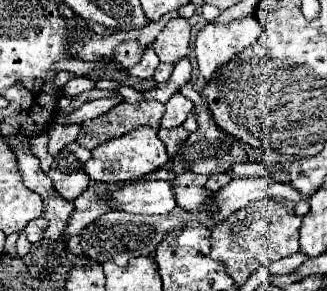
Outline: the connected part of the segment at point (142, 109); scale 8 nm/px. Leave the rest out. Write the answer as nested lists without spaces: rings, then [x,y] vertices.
[[[136,101],[136,103],[120,103],[112,107],[106,115],[82,123],[76,143],[84,145],[86,149],[94,149],[100,143],[126,135],[142,125],[160,127],[160,119],[164,115],[164,103],[160,101]]]

